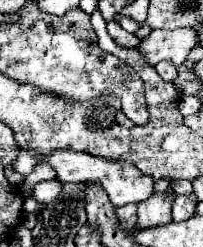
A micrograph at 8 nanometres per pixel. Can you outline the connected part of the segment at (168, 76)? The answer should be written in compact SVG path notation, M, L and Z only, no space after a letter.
M161 61L161 63L155 65L155 69L157 69L157 73L159 73L159 77L161 77L163 81L173 81L173 79L177 77L177 67L175 67L173 63Z

